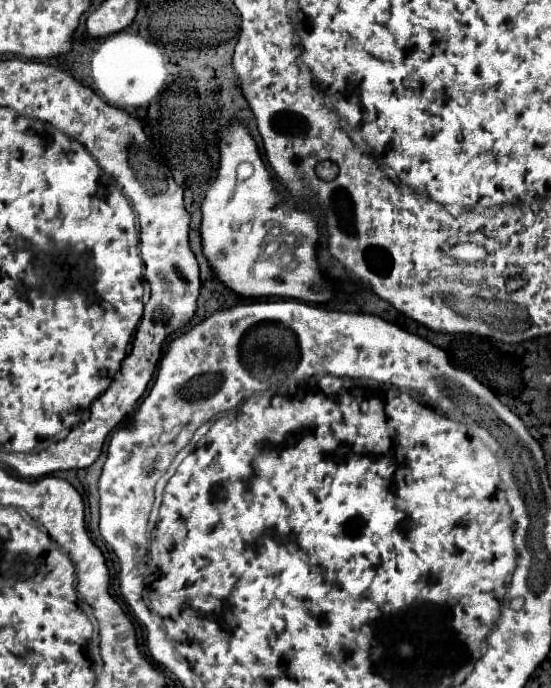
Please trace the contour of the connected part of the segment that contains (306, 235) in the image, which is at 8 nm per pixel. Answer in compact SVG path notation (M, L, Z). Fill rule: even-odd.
M242 122L224 124L222 134L224 136L218 146L220 148L218 176L200 204L202 248L216 276L230 290L242 296L284 296L304 302L328 302L332 298L332 290L328 284L324 286L324 278L316 262L318 222L308 212L296 210L292 204L290 208L276 208L284 202L284 198L276 192L272 184L272 176L264 168L264 162L258 154L256 142ZM314 286L324 286L324 288L320 292L314 292Z

